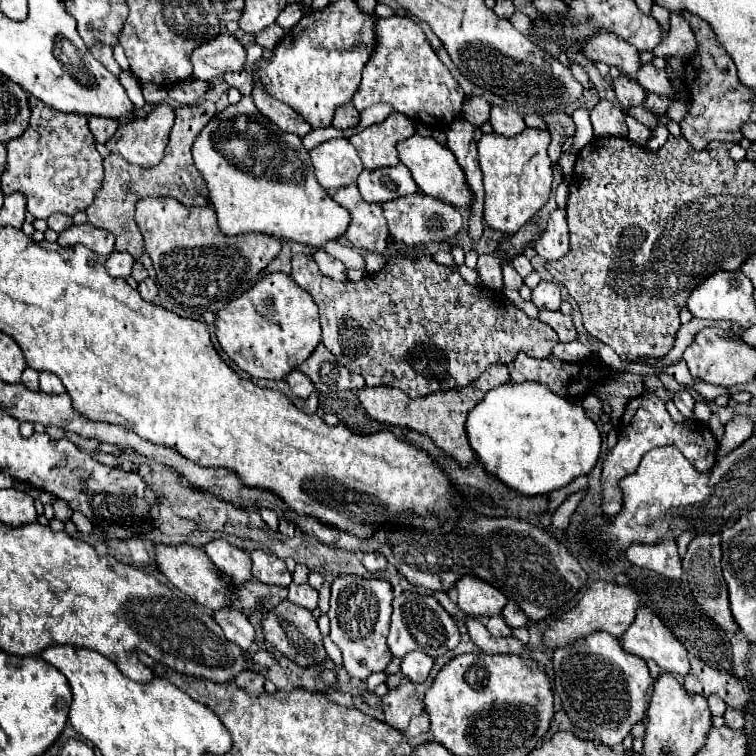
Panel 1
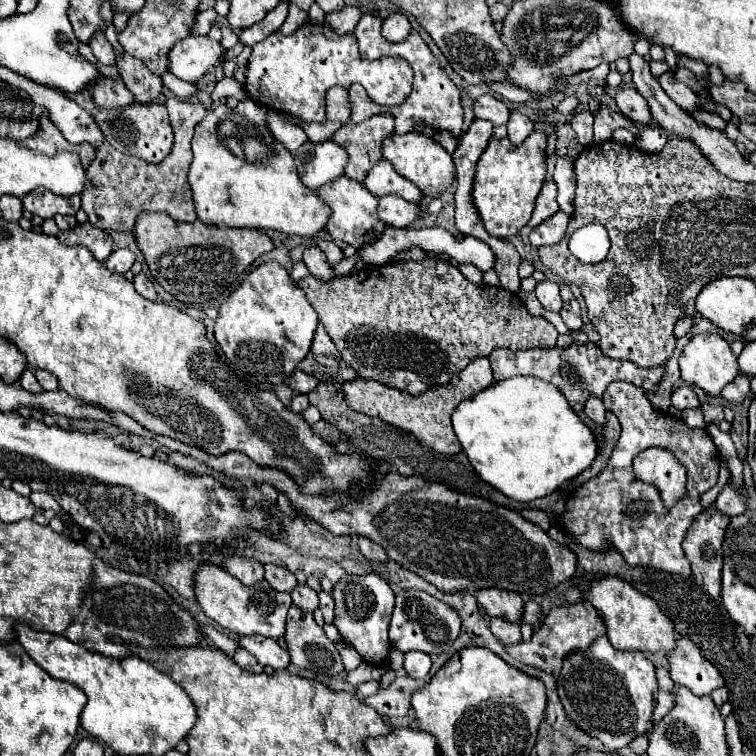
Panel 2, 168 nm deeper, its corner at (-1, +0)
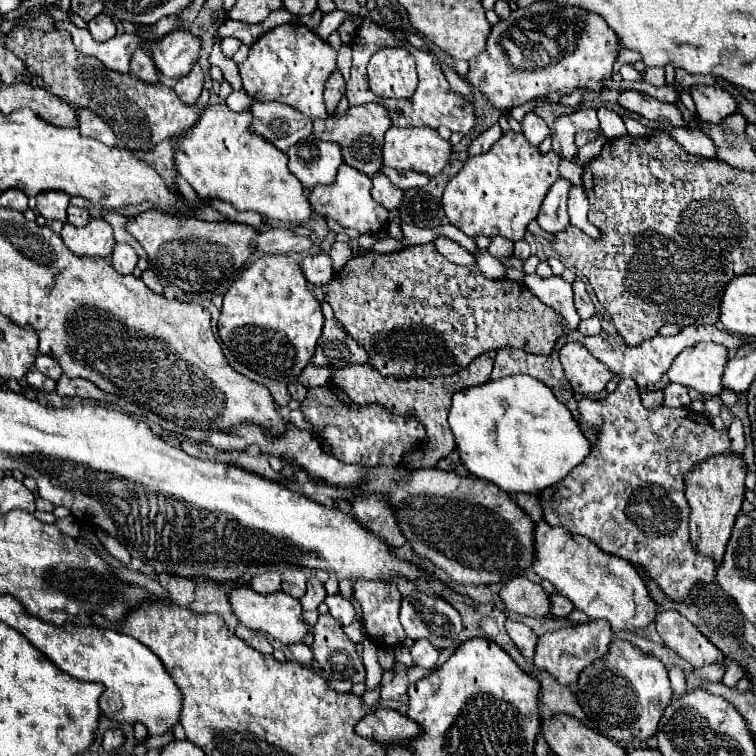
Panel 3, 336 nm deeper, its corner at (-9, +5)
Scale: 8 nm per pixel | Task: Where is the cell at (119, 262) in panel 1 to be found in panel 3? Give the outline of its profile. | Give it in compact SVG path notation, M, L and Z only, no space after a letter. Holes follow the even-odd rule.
M115 244L113 254L111 254L111 266L119 274L131 274L133 268L137 266L137 254L129 244Z

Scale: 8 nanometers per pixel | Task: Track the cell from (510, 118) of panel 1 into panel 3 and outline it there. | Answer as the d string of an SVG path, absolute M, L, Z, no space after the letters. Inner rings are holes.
M527 114L527 116L521 120L521 126L523 126L525 138L527 138L533 146L539 146L545 138L551 136L551 130L549 130L547 122L545 122L543 118L539 118L537 114Z

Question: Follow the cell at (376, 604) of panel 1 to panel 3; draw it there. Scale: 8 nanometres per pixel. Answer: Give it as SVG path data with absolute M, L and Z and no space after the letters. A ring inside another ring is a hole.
M357 580L353 584L355 598L363 608L363 624L367 636L383 646L399 646L405 632L399 624L401 594L393 582Z

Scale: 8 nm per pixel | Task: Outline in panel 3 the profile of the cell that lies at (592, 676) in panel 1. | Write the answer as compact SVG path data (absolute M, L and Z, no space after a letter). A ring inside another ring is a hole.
M623 640L611 642L609 652L587 666L577 682L577 702L587 714L587 724L621 744L643 742L655 736L657 724L671 698L673 692L665 664Z

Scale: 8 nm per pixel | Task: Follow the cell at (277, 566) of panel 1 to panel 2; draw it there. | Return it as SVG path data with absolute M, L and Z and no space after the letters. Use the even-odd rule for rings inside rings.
M271 563L265 565L265 579L277 591L287 591L287 593L291 593L297 585L297 579L289 569L285 569L281 565L271 565Z

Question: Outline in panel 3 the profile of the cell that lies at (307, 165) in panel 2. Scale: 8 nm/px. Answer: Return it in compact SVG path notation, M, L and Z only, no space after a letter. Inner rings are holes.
M305 138L303 142L297 142L295 146L291 146L287 150L287 168L291 170L291 174L305 186L305 188L313 188L317 184L331 184L335 182L335 174L337 174L337 168L343 164L343 158L341 158L341 148L335 144L335 142L323 142L323 140L317 140L317 138Z

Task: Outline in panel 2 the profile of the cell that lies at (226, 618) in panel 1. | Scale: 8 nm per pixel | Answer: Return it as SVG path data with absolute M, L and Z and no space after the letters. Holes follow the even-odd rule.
M251 635L251 637L239 637L237 645L245 651L249 651L251 655L257 657L257 661L263 667L273 667L273 669L285 669L289 665L289 653L287 649L279 647L279 643L275 639L267 639L261 635Z

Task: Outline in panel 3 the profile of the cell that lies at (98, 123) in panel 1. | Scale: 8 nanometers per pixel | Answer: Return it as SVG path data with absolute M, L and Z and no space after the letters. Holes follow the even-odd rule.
M161 18L155 26L137 26L135 34L115 34L115 38L109 38L107 42L99 42L91 38L87 28L75 26L71 20L63 20L61 30L71 32L75 46L89 56L99 58L107 68L115 72L129 72L129 60L137 48L141 48L147 42L153 42L155 38L163 38L163 34L169 34L177 30L177 18Z

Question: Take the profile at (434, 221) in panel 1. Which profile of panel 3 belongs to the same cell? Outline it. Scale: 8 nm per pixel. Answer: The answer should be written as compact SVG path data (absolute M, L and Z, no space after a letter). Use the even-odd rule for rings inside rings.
M383 172L373 174L371 182L373 182L373 186L371 186L371 196L373 196L375 202L379 202L381 206L385 206L387 210L395 210L395 208L401 204L401 198L403 198L401 190L395 188L395 186L391 184L391 180L389 180L387 176L383 176Z

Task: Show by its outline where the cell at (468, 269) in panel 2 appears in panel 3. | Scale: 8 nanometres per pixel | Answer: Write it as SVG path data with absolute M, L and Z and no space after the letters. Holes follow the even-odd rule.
M439 236L435 240L435 248L445 256L449 258L453 264L461 264L461 266L473 266L475 264L475 258L463 250L457 242L453 242L451 238L445 238L445 236Z

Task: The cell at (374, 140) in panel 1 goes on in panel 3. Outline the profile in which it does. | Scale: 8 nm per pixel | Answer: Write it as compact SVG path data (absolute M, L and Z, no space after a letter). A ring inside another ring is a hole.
M363 104L351 106L343 116L329 116L325 120L313 120L313 136L319 140L331 140L341 146L343 162L361 170L367 176L373 176L381 170L381 148L383 134L391 128L389 110L381 104Z

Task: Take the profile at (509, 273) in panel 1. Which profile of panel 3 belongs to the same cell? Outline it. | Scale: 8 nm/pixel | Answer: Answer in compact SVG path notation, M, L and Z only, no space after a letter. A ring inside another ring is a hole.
M495 124L495 126L491 126L489 130L485 130L483 134L479 134L473 142L471 142L471 146L469 146L469 150L467 150L467 154L469 156L479 156L479 154L483 154L483 152L487 152L499 138L503 136L503 132L501 132L501 128L499 128L499 124Z

